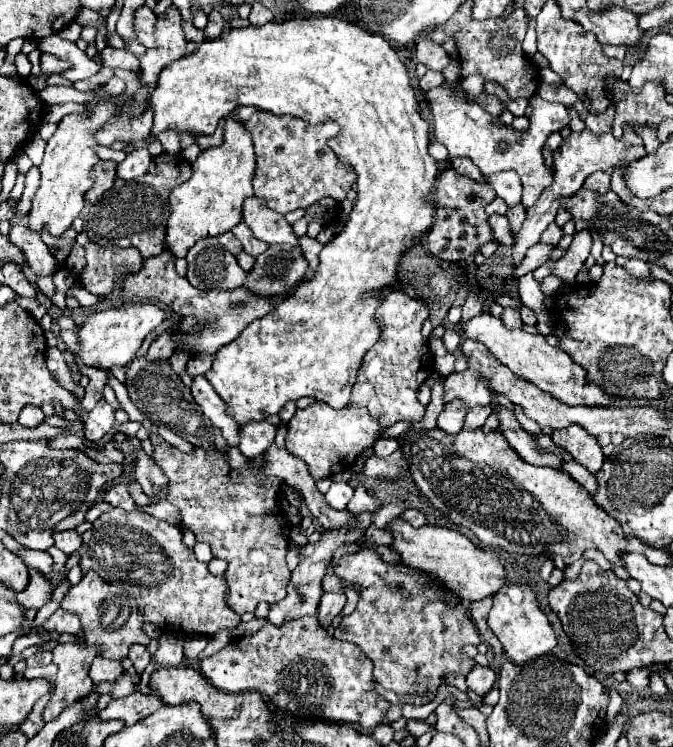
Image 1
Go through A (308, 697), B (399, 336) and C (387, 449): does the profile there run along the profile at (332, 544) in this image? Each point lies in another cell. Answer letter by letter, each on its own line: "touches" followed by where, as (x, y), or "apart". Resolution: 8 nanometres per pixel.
A: touches (291, 618)
B: apart
C: apart

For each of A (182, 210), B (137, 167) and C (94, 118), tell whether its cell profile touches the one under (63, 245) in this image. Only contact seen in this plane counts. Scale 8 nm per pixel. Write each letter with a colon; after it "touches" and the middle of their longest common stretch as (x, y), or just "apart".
A: apart
B: apart
C: touches (54, 234)

